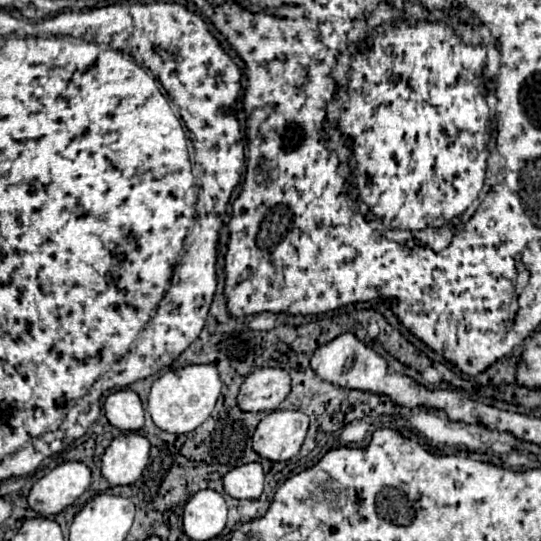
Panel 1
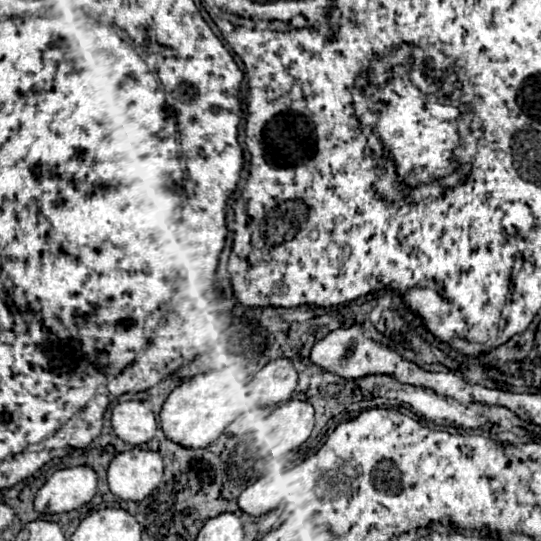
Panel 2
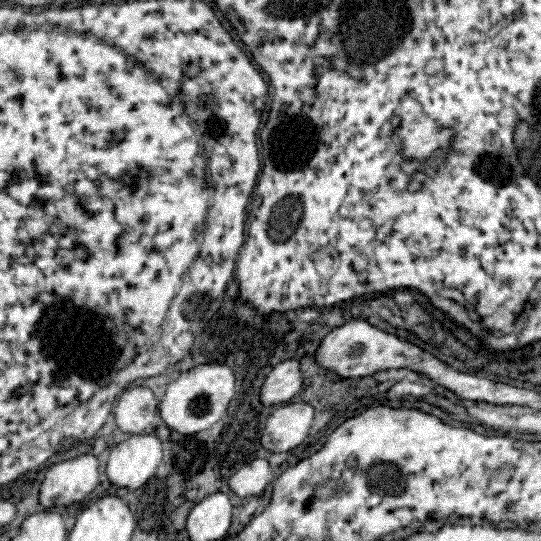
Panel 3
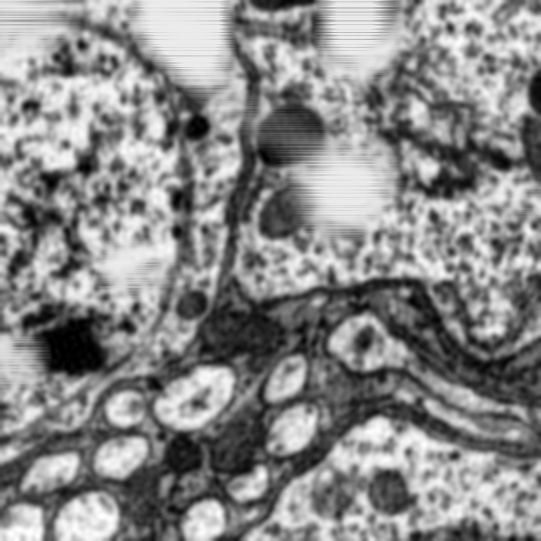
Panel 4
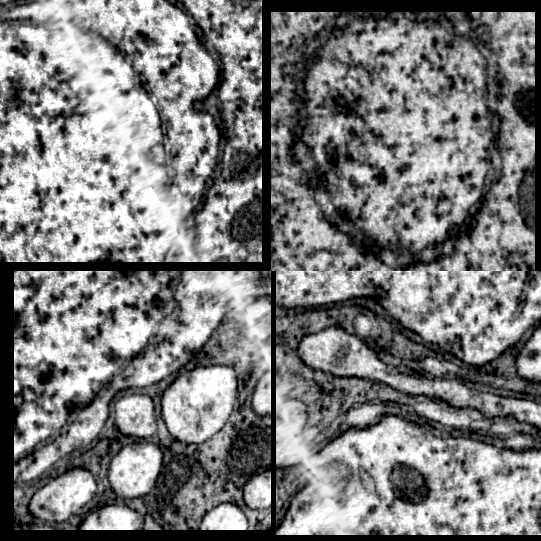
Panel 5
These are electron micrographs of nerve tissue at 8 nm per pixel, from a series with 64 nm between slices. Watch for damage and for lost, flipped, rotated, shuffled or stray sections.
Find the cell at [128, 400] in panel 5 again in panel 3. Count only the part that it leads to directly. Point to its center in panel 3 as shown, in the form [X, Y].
[136, 410]

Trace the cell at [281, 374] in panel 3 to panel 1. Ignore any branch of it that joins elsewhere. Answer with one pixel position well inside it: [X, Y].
[266, 390]

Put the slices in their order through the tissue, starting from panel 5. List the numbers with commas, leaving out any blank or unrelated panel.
5, 1, 2, 4, 3

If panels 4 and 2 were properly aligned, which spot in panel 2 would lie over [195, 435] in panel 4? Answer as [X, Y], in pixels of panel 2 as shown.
[210, 446]

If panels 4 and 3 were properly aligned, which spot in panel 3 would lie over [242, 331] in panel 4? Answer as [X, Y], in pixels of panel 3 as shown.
[236, 340]

